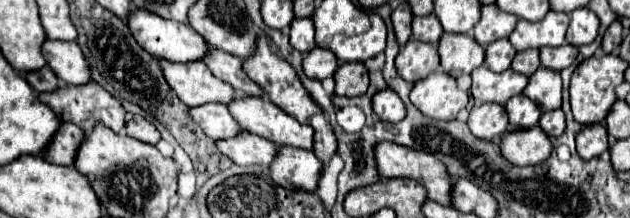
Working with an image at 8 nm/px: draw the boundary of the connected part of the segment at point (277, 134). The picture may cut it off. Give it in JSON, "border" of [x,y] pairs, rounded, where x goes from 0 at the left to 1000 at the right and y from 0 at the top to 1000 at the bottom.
{"border":[[[373,440],[363,477],[360,477],[367,532],[389,578],[389,596],[411,615],[424,642],[430,642],[433,661],[446,661],[446,670],[468,670],[468,679],[497,679],[497,596],[487,569],[475,569],[465,532],[452,523],[443,486],[437,486],[424,440]]]}

